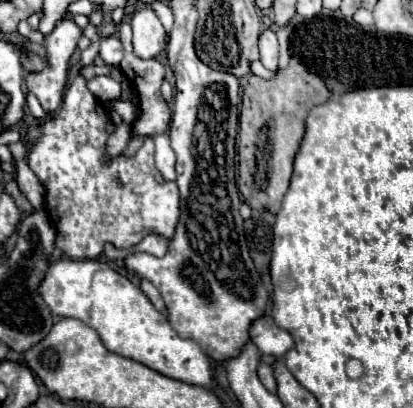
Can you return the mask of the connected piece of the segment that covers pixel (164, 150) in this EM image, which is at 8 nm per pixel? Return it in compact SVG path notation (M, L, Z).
M160 133L160 135L152 137L152 139L154 139L154 143L156 143L156 153L154 153L154 157L156 157L156 169L162 173L162 177L164 177L166 181L176 179L176 173L174 173L176 155L174 155L174 151L172 151L172 147L170 147L168 135L166 135L166 133Z

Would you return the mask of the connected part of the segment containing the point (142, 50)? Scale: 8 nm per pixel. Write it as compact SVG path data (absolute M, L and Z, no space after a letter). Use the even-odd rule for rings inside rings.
M142 7L132 13L130 25L134 31L134 53L142 59L158 57L158 53L166 47L166 31L158 15L150 7Z

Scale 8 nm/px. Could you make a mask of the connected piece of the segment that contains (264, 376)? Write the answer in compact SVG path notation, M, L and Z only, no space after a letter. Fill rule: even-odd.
M268 363L260 365L260 381L268 391L272 391L272 387L276 387L276 381L274 381L274 375L272 375L272 367Z

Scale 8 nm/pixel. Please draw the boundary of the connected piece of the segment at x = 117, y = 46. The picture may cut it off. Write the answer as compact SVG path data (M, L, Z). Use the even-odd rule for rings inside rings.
M116 35L102 39L100 57L104 59L106 65L114 65L114 67L120 65L120 61L124 57L124 49L122 49L122 43L120 43L120 39Z

